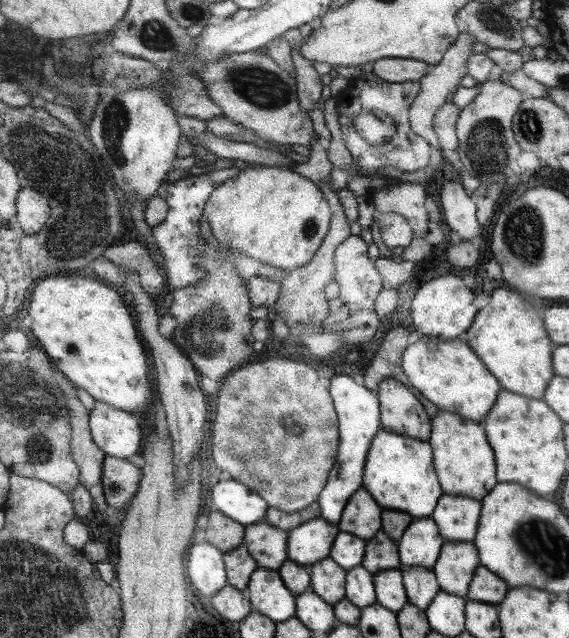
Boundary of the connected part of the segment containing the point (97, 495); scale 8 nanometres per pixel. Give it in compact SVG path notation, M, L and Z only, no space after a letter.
M69 394L69 407L74 434L72 452L81 470L81 484L89 491L97 508L106 512L109 504L103 485L103 468L107 454L93 439L88 408L84 408L84 404L72 394Z

